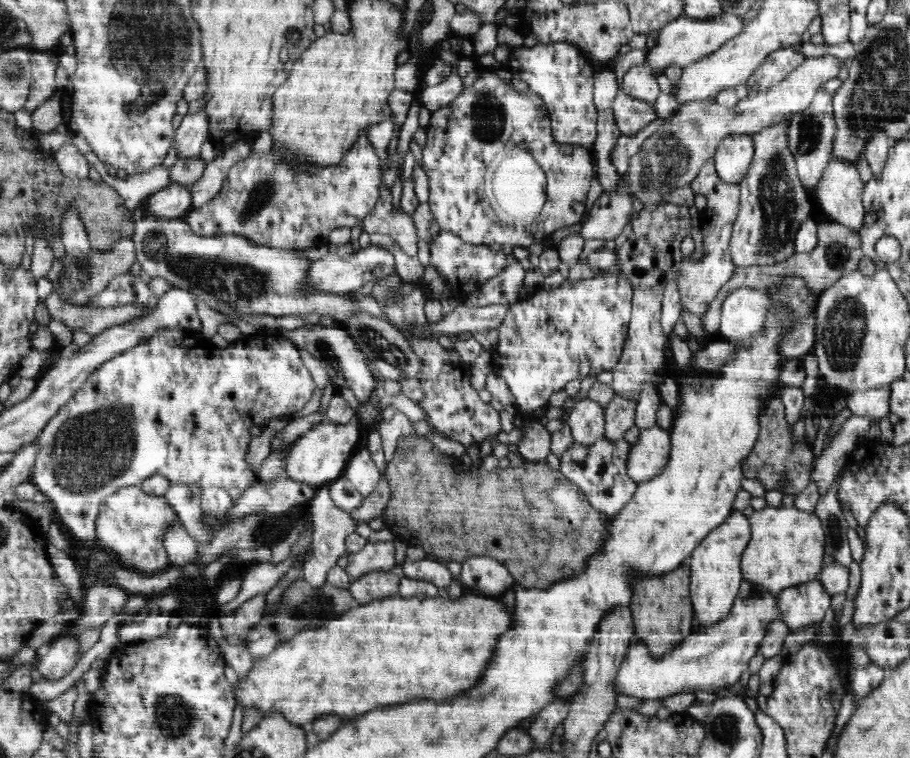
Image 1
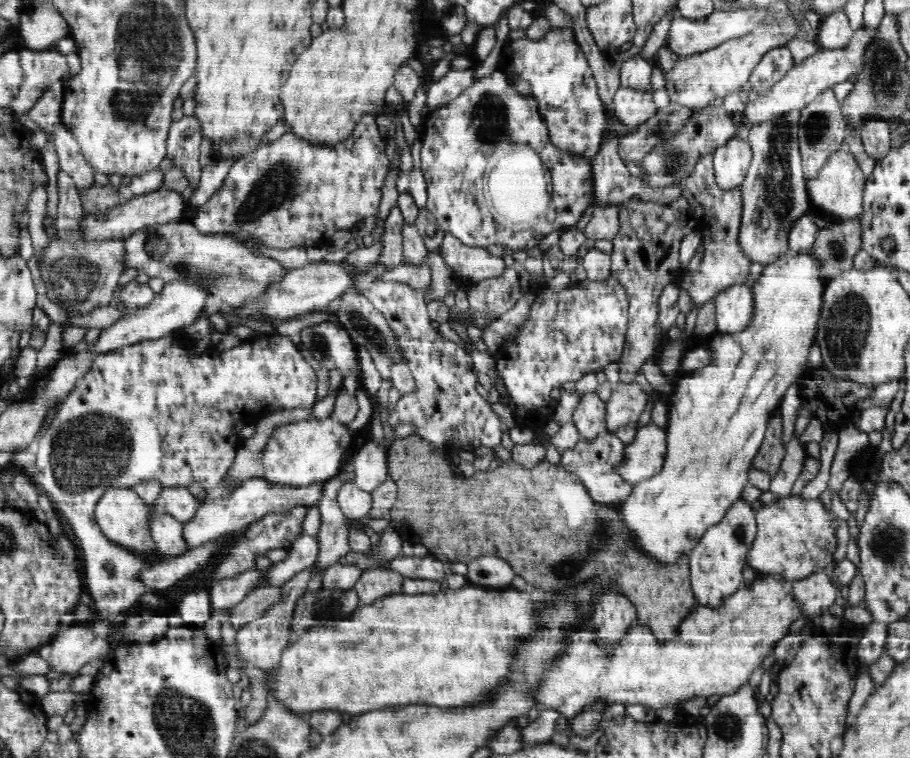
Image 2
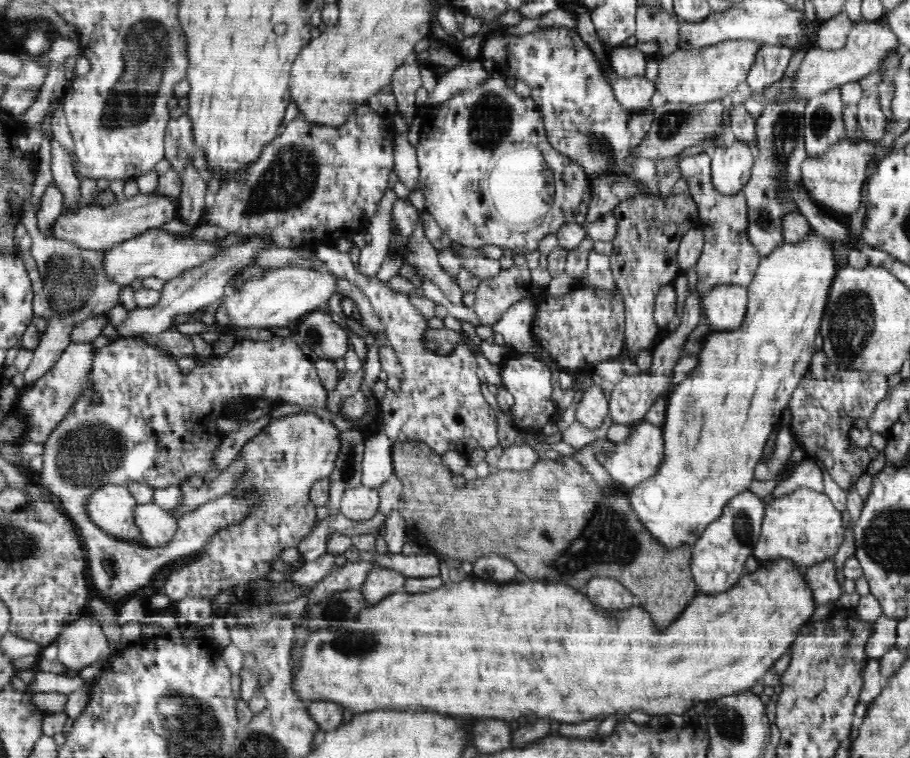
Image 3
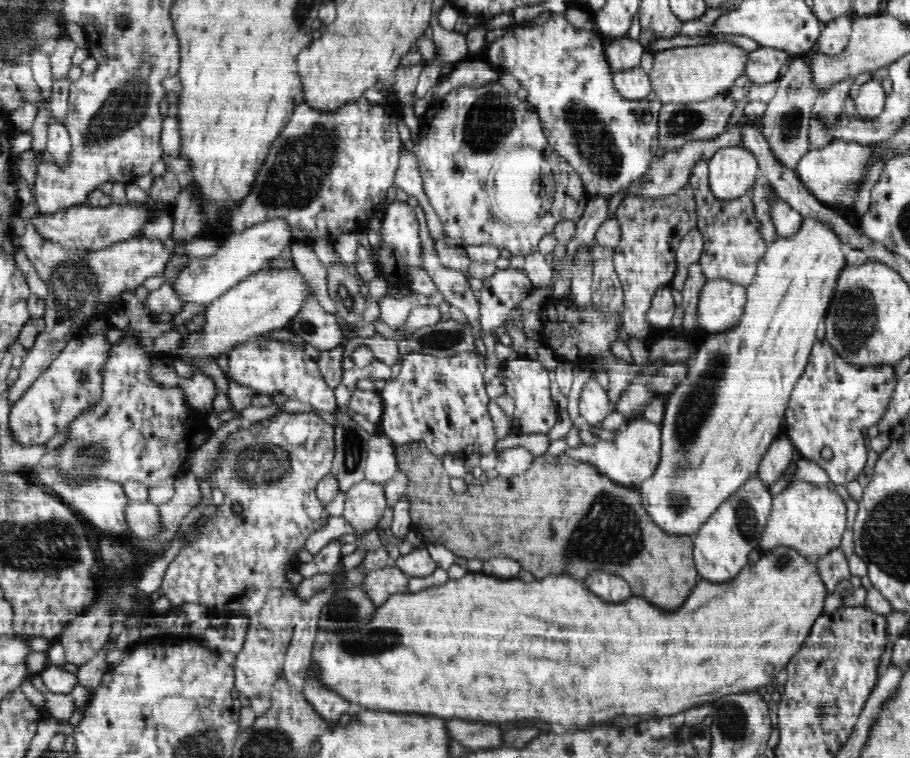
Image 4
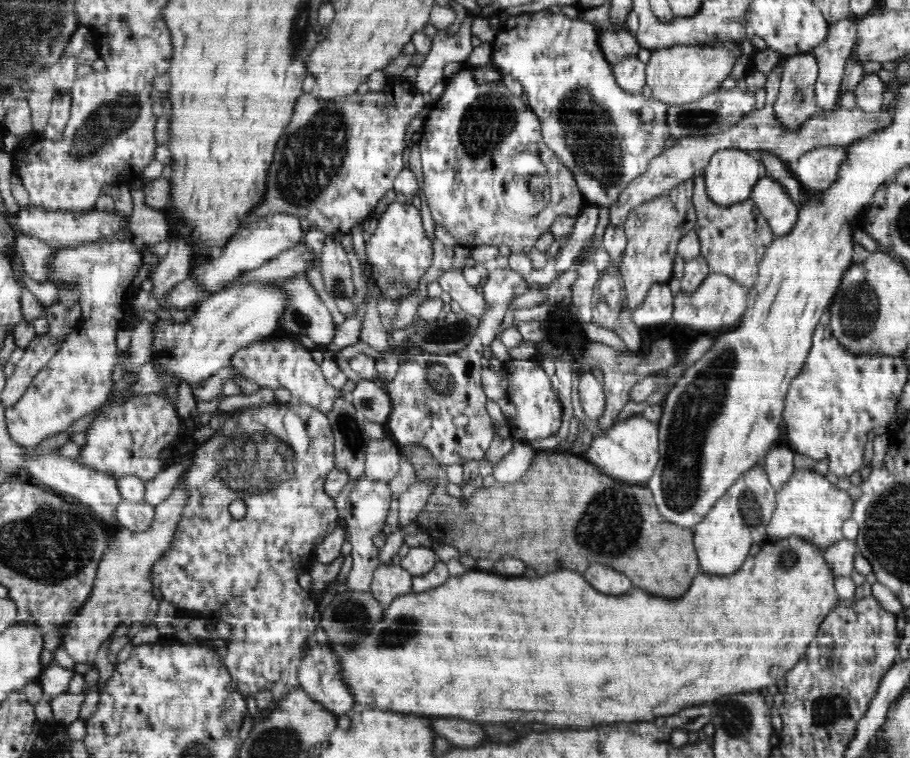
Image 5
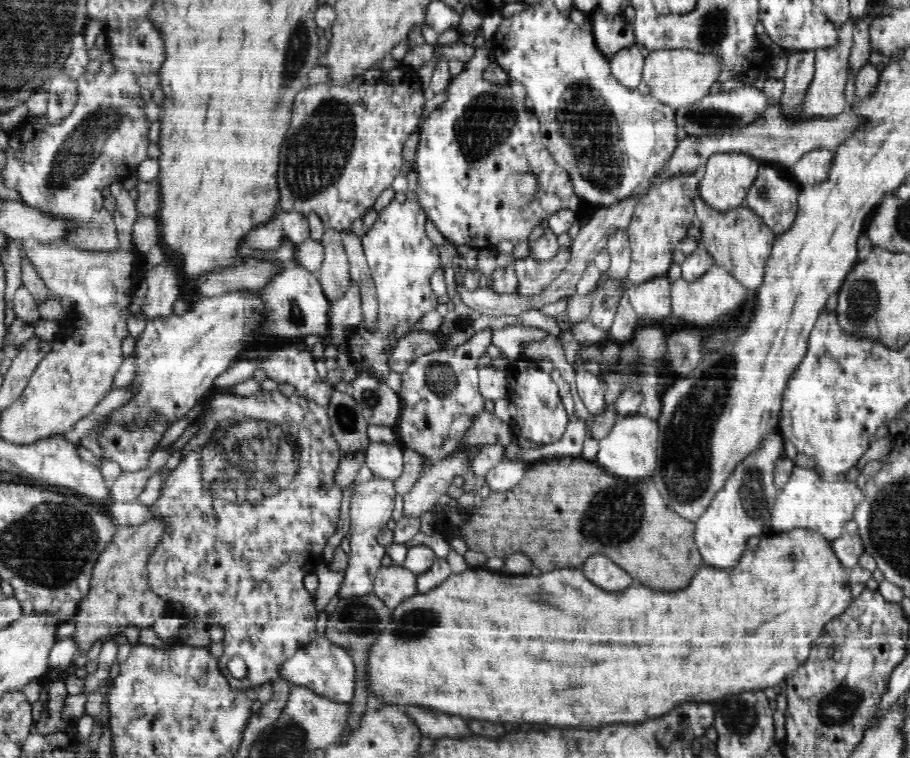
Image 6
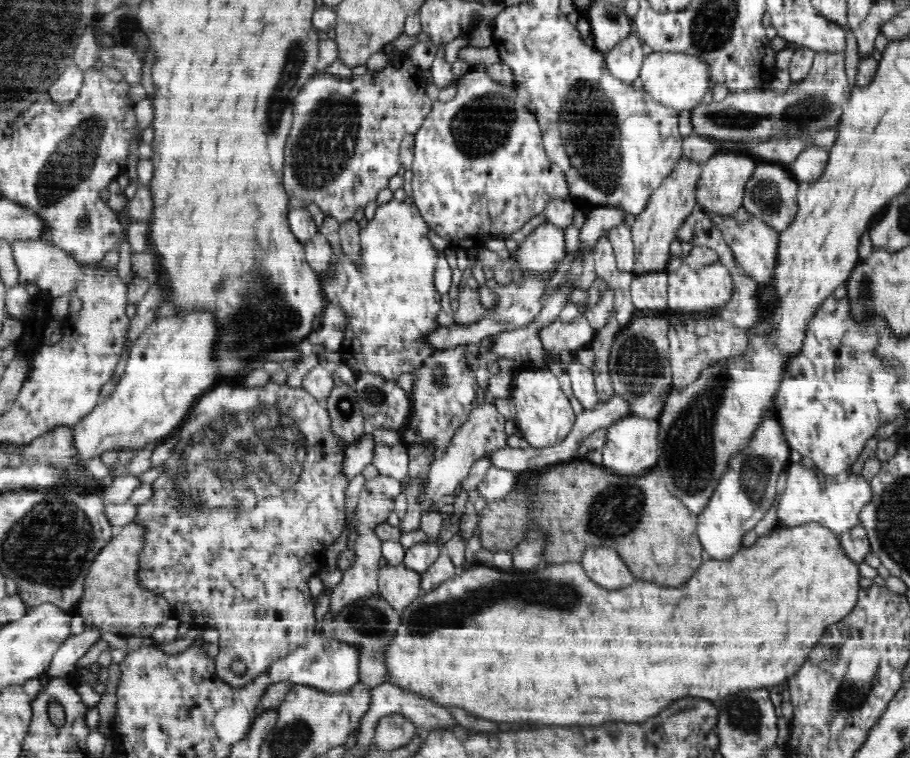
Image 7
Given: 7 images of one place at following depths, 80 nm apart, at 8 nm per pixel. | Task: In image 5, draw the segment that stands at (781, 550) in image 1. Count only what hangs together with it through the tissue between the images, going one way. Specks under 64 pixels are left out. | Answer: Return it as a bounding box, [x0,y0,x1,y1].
[765,469,855,550]

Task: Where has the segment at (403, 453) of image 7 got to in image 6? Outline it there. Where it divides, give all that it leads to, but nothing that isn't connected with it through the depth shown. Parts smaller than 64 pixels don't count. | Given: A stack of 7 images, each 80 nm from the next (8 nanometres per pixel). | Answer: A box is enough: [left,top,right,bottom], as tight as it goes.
[365,442,403,481]

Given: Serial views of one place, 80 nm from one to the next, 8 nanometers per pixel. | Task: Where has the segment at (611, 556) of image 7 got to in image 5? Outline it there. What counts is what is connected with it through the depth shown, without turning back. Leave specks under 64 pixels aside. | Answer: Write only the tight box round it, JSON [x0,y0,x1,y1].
[584,562,634,595]

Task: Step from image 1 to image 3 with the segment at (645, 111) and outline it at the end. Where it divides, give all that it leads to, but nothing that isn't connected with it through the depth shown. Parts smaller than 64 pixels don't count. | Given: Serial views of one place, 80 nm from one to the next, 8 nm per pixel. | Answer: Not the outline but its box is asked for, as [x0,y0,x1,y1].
[611,76,656,114]

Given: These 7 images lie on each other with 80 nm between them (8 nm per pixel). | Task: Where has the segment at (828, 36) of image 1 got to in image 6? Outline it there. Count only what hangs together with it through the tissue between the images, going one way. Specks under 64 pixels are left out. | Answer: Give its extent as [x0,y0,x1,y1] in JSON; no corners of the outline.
[773,20,855,124]

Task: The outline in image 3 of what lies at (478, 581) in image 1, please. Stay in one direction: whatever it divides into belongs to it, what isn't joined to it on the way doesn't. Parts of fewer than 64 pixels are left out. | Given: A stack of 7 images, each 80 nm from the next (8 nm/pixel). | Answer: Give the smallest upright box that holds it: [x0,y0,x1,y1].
[471,556,518,583]

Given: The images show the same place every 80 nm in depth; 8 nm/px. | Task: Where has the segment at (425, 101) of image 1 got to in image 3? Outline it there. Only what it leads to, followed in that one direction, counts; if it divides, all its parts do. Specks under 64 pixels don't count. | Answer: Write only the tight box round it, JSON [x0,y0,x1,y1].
[427,59,488,106]

